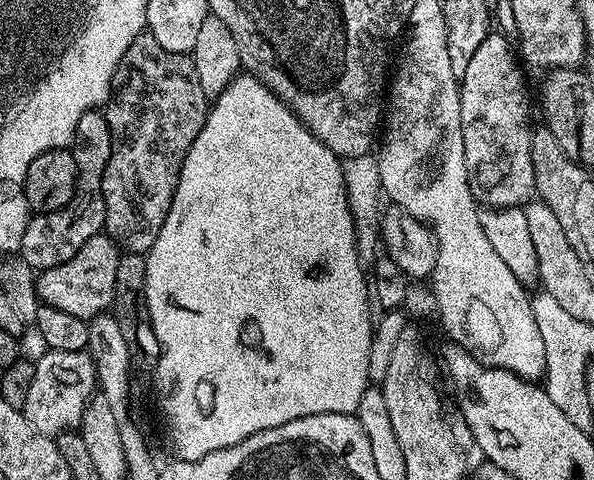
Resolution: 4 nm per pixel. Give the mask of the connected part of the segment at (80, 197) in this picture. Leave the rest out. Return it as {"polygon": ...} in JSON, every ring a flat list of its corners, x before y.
{"polygon":[[93,109,82,113,78,120,78,129,74,140,76,156,76,195,60,211,51,211,45,215,33,214,26,225,26,233,22,233,19,258,25,259,37,272,50,269,54,265,62,265,62,261,70,261,74,253,90,237,104,231,104,190,102,177,106,173,106,161,112,156,112,138,110,125,106,121,103,110]]}

